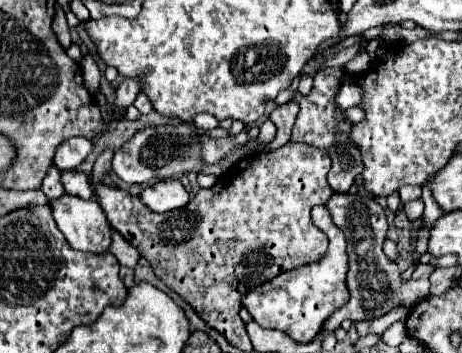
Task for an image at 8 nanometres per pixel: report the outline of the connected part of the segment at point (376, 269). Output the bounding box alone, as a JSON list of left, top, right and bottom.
[324,193,430,331]

